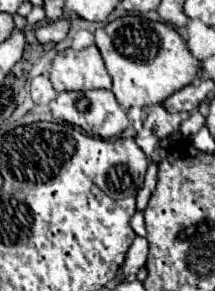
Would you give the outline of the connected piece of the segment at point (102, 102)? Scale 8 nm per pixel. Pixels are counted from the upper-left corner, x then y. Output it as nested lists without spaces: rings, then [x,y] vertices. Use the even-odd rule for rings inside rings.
[[[94,89],[94,91],[66,91],[60,93],[52,103],[50,103],[50,111],[54,115],[54,119],[58,121],[66,121],[72,123],[76,127],[82,127],[88,135],[98,135],[102,139],[110,139],[120,135],[122,131],[126,131],[130,127],[130,121],[126,117],[126,113],[122,111],[122,107],[118,105],[116,97],[112,91],[106,89]]]

